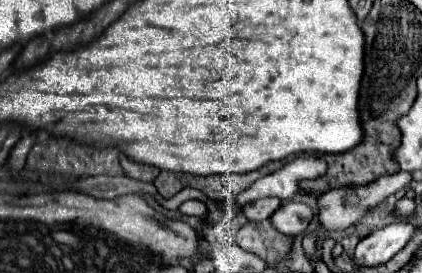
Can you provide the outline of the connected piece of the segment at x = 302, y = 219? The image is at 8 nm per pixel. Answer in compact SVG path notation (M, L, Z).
M287 202L269 220L281 234L297 236L313 220L313 210L301 202Z

